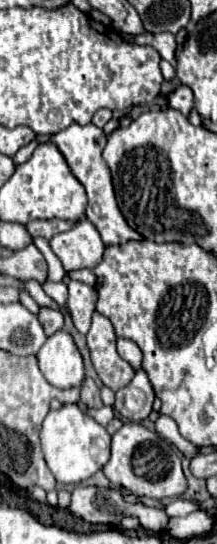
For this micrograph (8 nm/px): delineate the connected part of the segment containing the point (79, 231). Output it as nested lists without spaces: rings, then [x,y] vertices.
[[[87,219],[77,221],[71,231],[55,235],[49,245],[63,263],[65,271],[77,271],[83,267],[93,269],[105,251],[99,233],[95,231],[95,227],[91,227],[91,223],[87,223]]]

